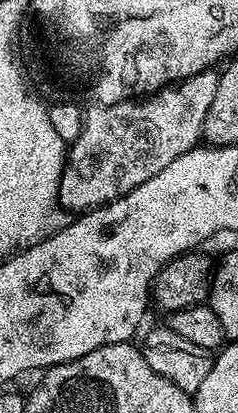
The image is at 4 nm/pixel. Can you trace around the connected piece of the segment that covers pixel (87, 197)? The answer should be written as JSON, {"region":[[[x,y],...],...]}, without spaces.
{"region":[[[209,69],[166,86],[161,91],[153,91],[147,97],[140,97],[135,101],[92,105],[89,111],[85,110],[81,132],[78,133],[77,139],[70,143],[70,150],[66,155],[64,172],[60,178],[59,206],[76,211],[72,213],[83,213],[92,210],[93,207],[113,203],[138,185],[142,185],[142,181],[150,181],[154,173],[162,173],[162,169],[166,169],[166,165],[170,165],[174,157],[192,150],[201,142],[206,113],[210,104],[214,102],[219,80],[219,74]]]}

